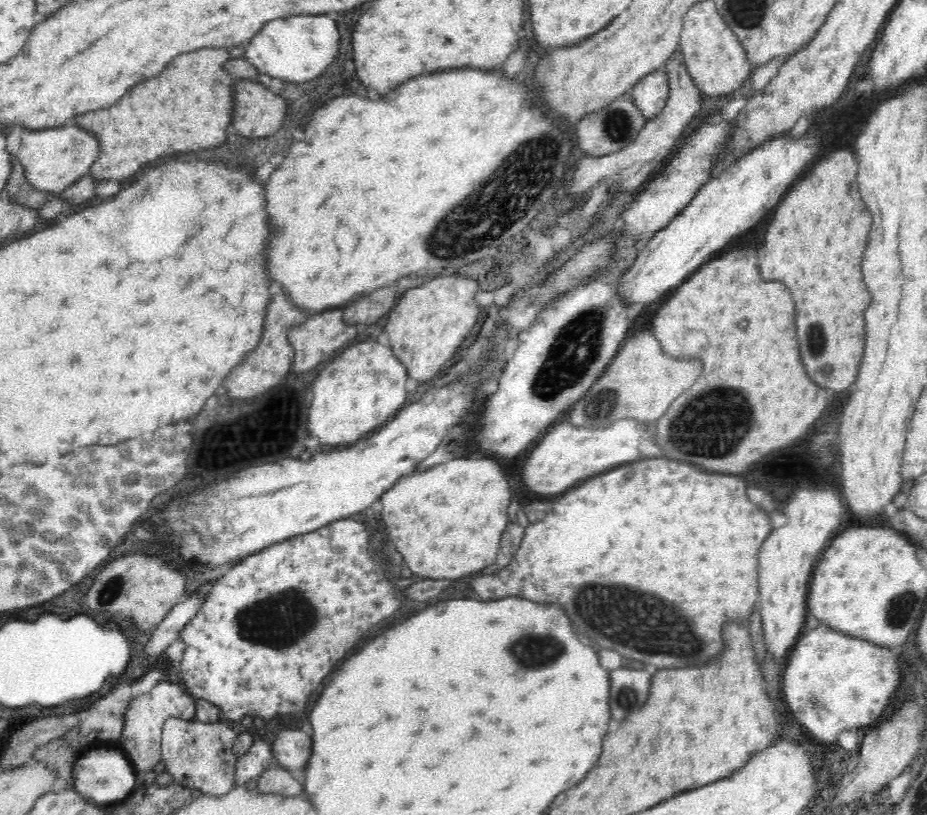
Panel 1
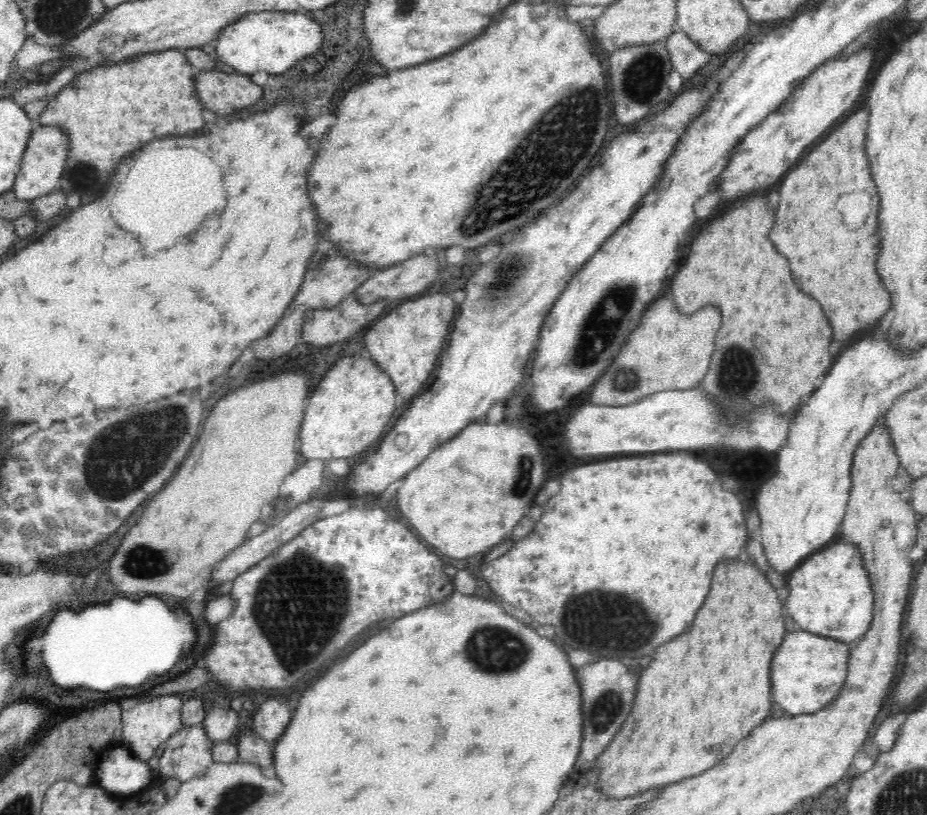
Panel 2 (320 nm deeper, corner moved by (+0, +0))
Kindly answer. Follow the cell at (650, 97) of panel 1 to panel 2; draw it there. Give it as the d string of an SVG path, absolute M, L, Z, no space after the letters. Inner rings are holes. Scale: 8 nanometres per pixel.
M674 30L666 41L666 47L672 57L672 69L679 72L682 80L690 80L710 60L706 52L680 30Z

